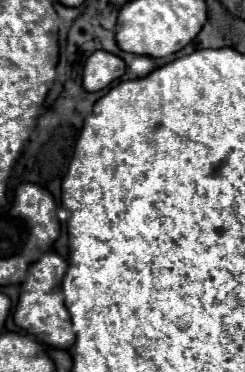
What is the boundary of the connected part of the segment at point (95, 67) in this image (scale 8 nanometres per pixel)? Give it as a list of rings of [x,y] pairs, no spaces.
[[[94,51],[84,65],[82,85],[86,91],[100,91],[108,87],[112,81],[120,79],[124,73],[126,65],[120,57],[108,51]]]

